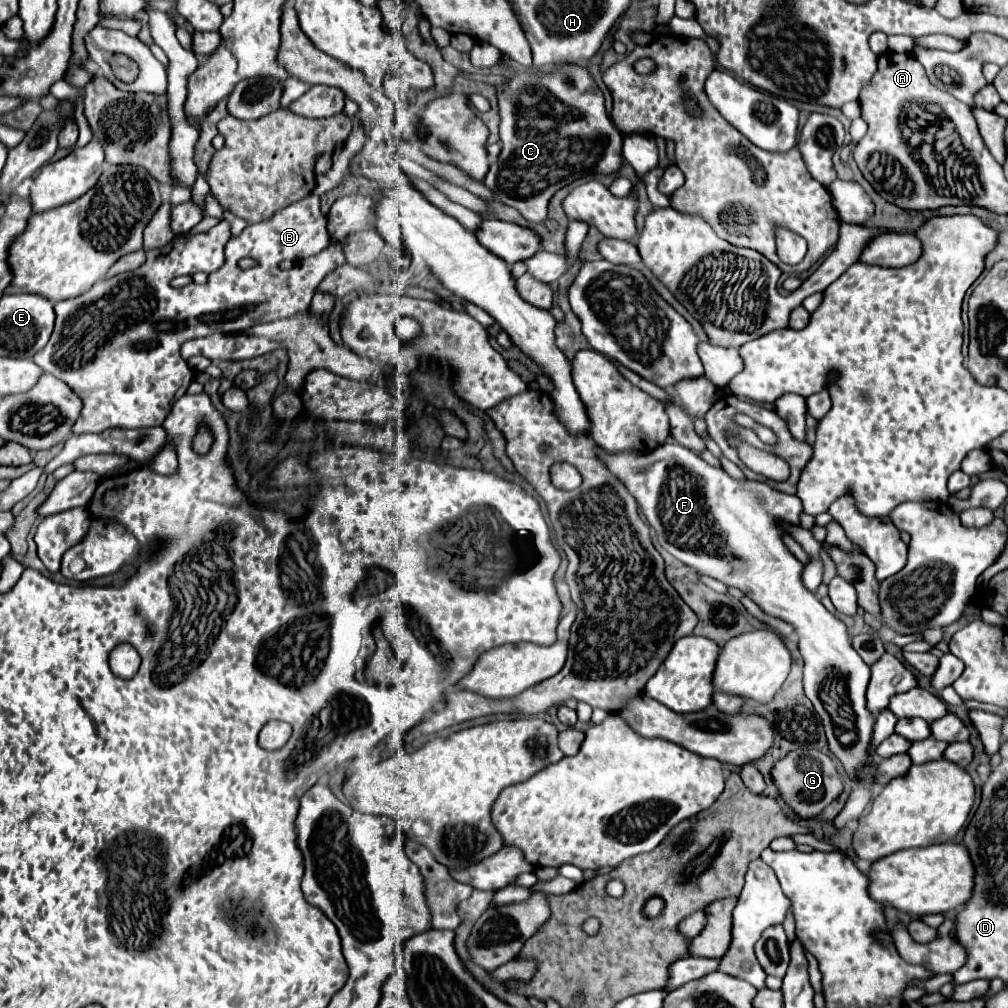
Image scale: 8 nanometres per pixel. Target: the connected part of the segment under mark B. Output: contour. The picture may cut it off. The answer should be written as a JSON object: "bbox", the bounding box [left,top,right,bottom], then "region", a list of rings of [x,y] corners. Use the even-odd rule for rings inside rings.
{"bbox":[33,193,375,433],"region":[[[312,193],[289,207],[285,207],[283,211],[275,213],[275,217],[269,217],[261,223],[247,225],[241,237],[231,237],[229,221],[223,219],[219,225],[215,225],[207,233],[175,235],[165,247],[147,251],[145,263],[137,267],[135,271],[119,273],[109,279],[99,279],[87,293],[55,303],[55,315],[57,315],[55,331],[49,343],[39,353],[35,353],[33,361],[45,373],[51,373],[53,377],[67,383],[75,391],[75,395],[81,399],[83,409],[71,433],[101,433],[109,427],[141,429],[141,427],[161,425],[163,415],[169,413],[171,405],[179,397],[183,397],[189,383],[193,381],[193,371],[189,369],[187,361],[179,355],[181,345],[189,339],[205,337],[217,331],[219,333],[239,333],[239,331],[249,329],[257,321],[265,323],[265,321],[285,319],[299,311],[307,311],[311,305],[313,288],[323,281],[323,277],[329,271],[345,263],[342,245],[337,241],[343,241],[345,235],[353,231],[373,229],[373,213],[371,213],[373,201],[375,199],[363,197],[363,195],[341,197],[333,203],[326,218],[320,210],[320,197]],[[243,257],[255,259],[256,266],[253,269],[241,269],[237,263]],[[281,259],[289,259],[289,261],[303,259],[303,261],[301,265],[295,265],[293,269],[283,271],[277,267]],[[199,271],[205,271],[205,273],[213,271],[205,285],[187,285],[183,289],[171,287],[173,277],[193,275]]]}

